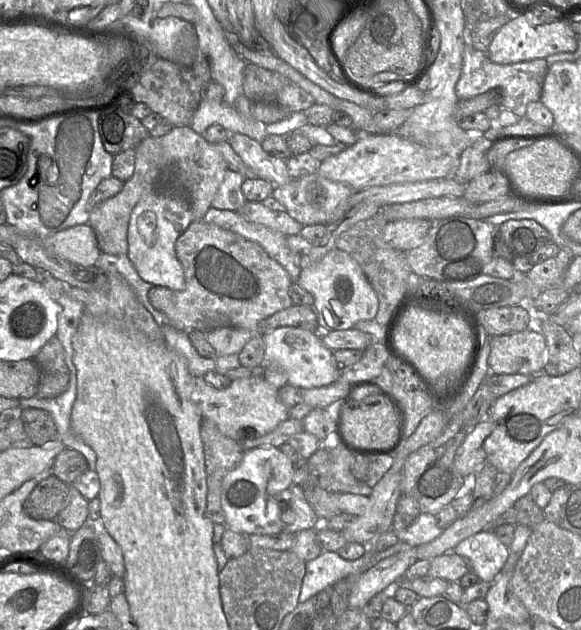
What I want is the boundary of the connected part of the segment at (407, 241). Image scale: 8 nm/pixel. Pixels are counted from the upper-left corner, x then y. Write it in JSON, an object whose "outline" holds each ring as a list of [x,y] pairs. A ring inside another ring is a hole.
{"outline":[[[427,219],[390,221],[384,226],[382,236],[391,247],[408,252],[423,242],[432,225]]]}

